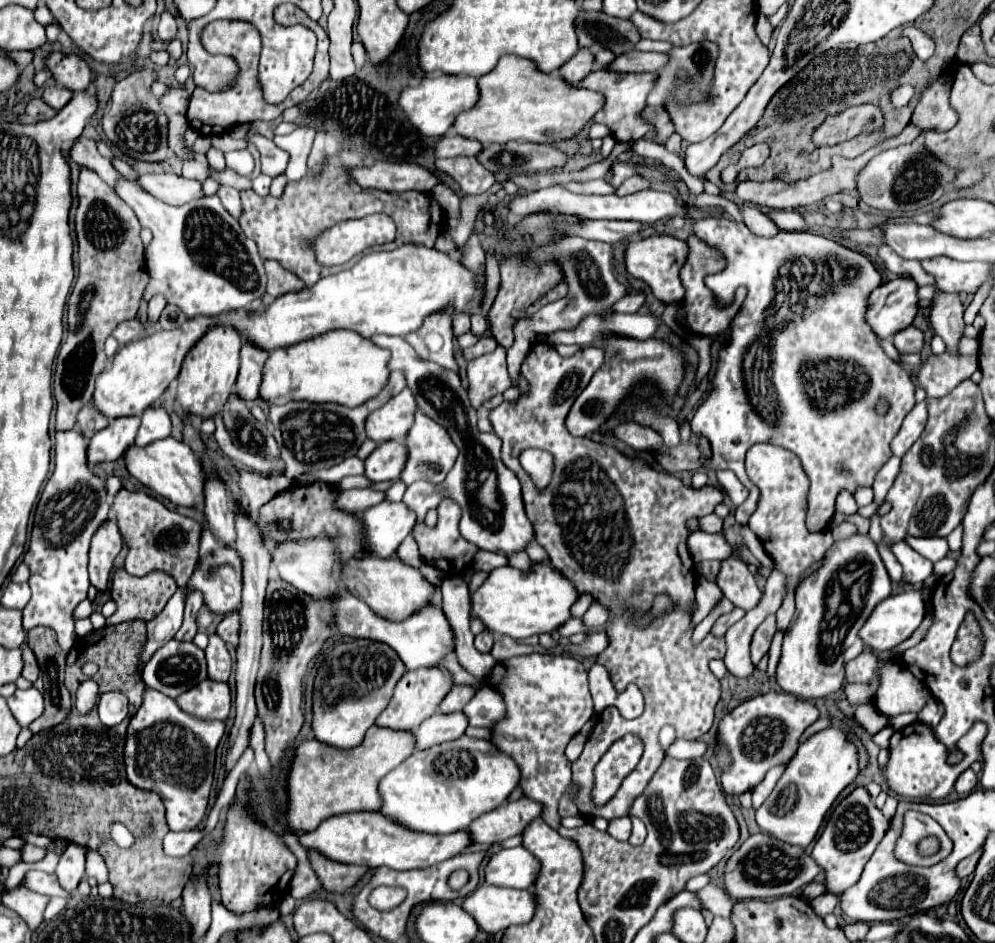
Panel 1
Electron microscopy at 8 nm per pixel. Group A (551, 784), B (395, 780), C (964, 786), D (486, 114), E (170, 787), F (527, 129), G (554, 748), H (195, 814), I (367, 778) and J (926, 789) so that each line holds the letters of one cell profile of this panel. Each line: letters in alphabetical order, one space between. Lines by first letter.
A G
B
C
D F
E H
I
J

